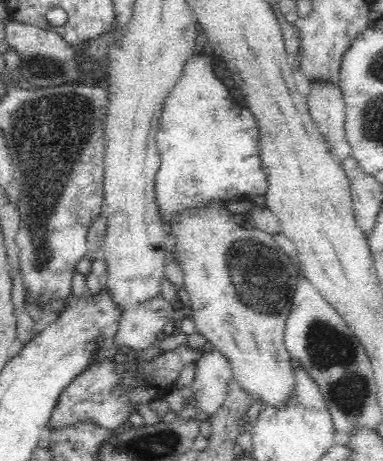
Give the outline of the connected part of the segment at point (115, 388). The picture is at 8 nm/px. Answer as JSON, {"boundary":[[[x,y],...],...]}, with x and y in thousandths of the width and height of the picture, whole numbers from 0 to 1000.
{"boundary":[[[486,746],[449,761],[426,761],[415,774],[381,787],[366,809],[355,809],[360,790],[339,792],[334,809],[324,800],[319,777],[295,787],[272,777],[258,790],[238,790],[209,813],[198,813],[178,837],[154,852],[149,879],[136,889],[128,911],[131,937],[172,926],[198,926],[204,918],[240,918],[277,933],[311,933],[337,918],[337,905],[360,874],[392,874],[405,863],[420,866],[449,831],[470,818],[470,805],[527,770],[527,759],[507,759]]]}

